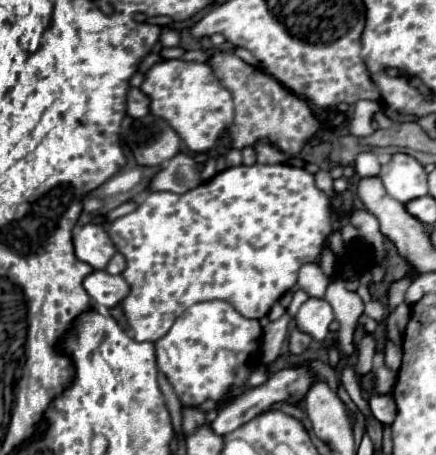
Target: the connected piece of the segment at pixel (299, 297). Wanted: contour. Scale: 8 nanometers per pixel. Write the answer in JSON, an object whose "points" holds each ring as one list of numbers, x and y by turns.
{"points":[[295,290,295,292,293,292,293,300,291,300,291,304,289,304,287,312,289,312,291,316,295,316,295,314,297,314,297,310,299,310,299,306,301,306,307,298,309,298,309,294,307,294,305,290]]}

